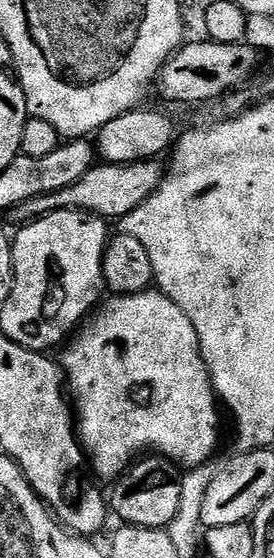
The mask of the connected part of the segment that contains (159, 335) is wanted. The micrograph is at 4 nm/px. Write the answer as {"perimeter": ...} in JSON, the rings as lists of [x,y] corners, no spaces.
{"perimeter":[[[149,289],[137,295],[117,295],[107,301],[99,304],[98,310],[91,316],[92,323],[85,322],[71,336],[72,344],[70,344],[70,339],[67,346],[63,348],[63,351],[65,350],[64,363],[62,359],[66,387],[70,392],[71,402],[74,404],[74,426],[78,432],[78,442],[84,448],[84,454],[94,475],[94,470],[96,470],[95,478],[115,481],[132,466],[137,457],[143,456],[145,453],[167,459],[184,469],[203,468],[204,462],[220,447],[220,411],[222,412],[222,407],[218,402],[216,391],[212,388],[212,378],[208,373],[208,366],[204,364],[198,333],[194,333],[194,325],[190,325],[190,317],[186,317],[186,313],[182,313],[182,309],[178,309],[178,305],[174,305],[174,301],[170,301],[170,297],[166,297],[158,289]]]}

